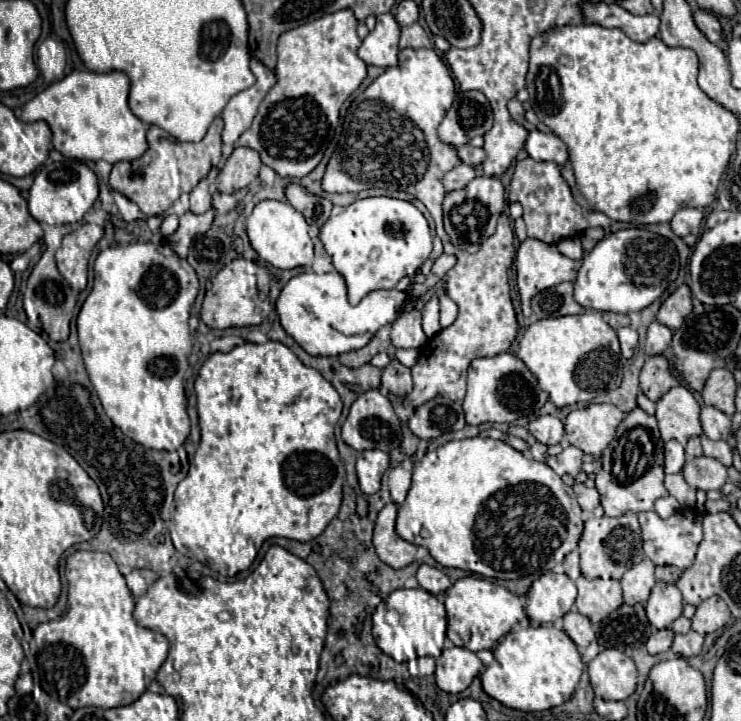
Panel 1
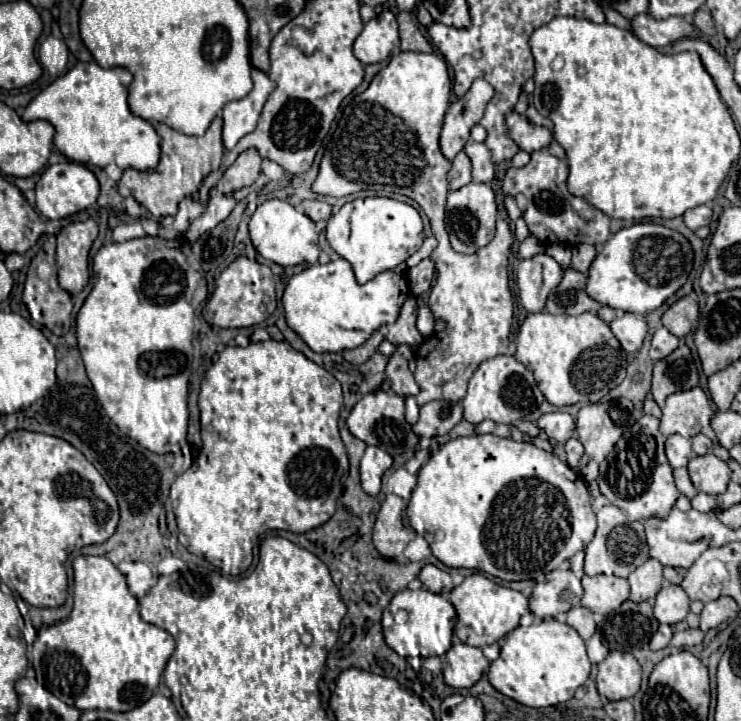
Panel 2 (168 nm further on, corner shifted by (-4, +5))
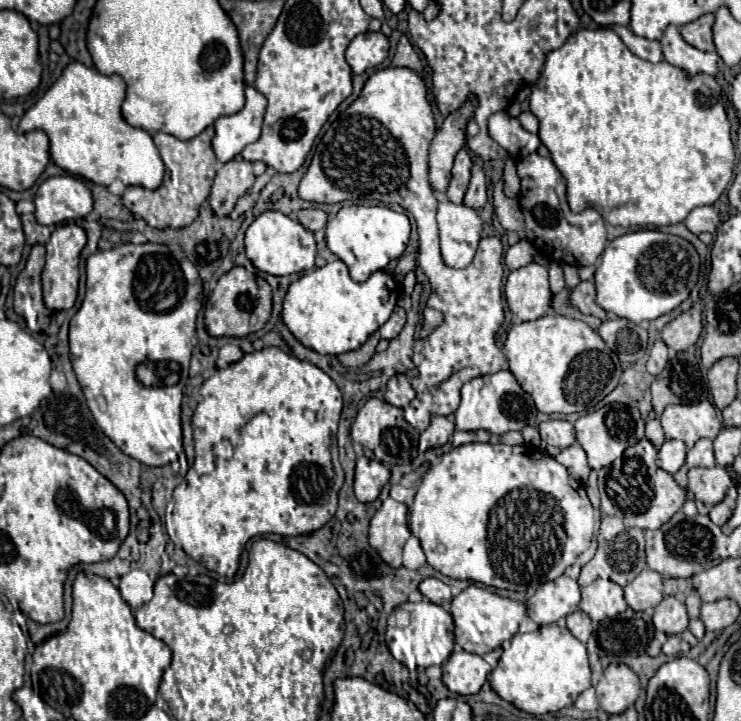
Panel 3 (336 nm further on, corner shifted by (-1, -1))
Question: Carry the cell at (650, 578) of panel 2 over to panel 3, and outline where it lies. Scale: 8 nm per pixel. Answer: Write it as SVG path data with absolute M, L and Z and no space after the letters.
M650 568L642 570L628 586L624 586L624 598L632 610L650 610L664 598L662 576Z

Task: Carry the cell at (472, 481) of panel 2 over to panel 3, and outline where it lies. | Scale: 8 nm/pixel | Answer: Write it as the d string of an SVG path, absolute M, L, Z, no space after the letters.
M462 444L452 448L450 452L440 456L440 462L430 466L430 470L424 474L418 492L414 496L412 512L410 512L410 532L420 540L420 546L428 558L428 564L442 572L448 578L458 578L458 580L474 580L482 582L486 586L494 588L504 588L504 590L518 590L518 592L528 592L528 588L538 588L540 584L548 580L556 580L558 576L564 574L568 566L574 564L574 560L590 546L592 534L594 534L594 510L592 504L586 496L586 490L580 482L572 480L568 470L558 464L552 456L540 454L540 450L530 448L530 446L506 446L506 444Z

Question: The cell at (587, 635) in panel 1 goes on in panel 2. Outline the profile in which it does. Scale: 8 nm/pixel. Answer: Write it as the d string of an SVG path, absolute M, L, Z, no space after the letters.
M571 608L567 612L567 624L573 626L583 640L589 640L593 636L593 632L595 632L593 612L587 610L587 608Z

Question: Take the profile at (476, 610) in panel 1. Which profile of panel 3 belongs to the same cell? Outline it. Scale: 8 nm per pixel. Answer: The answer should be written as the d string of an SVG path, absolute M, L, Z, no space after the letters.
M472 584L452 598L450 614L456 624L456 630L454 630L456 644L460 644L466 652L484 656L486 652L502 646L502 642L510 640L518 632L520 622L526 618L526 606L522 602L502 598L494 592L488 592L486 588Z

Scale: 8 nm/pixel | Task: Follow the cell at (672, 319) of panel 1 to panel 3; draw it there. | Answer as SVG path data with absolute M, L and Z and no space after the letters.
M692 306L690 310L682 312L678 318L668 322L662 330L662 340L666 342L666 346L674 348L674 350L686 350L686 348L694 346L702 332L700 314L702 314L700 308Z

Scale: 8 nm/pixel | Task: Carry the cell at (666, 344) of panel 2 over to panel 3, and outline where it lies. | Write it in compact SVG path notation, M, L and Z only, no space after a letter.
M658 338L650 350L650 356L648 356L648 364L646 364L648 372L654 376L660 374L664 370L666 362L668 362L668 346L664 344L662 338Z

